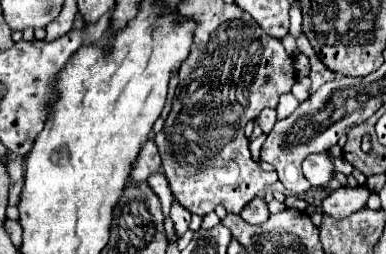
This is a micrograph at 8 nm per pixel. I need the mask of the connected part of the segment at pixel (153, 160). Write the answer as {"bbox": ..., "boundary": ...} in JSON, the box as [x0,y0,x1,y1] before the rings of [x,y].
{"bbox":[131,140,163,182],"boundary":[[[149,140],[143,148],[141,148],[141,154],[135,162],[135,168],[131,172],[131,178],[133,180],[139,180],[139,182],[147,182],[147,178],[155,172],[161,172],[163,164],[161,164],[161,156],[157,152],[157,146]]]}

